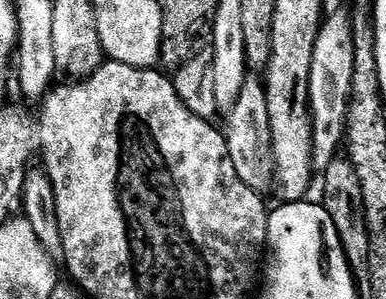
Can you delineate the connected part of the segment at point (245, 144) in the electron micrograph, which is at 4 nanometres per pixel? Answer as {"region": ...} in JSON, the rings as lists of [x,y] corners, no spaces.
{"region":[[[249,72],[243,82],[235,105],[224,114],[224,136],[227,139],[230,159],[242,183],[260,194],[267,193],[269,182],[276,177],[275,158],[272,148],[272,134],[267,110],[267,98],[262,75]]]}

